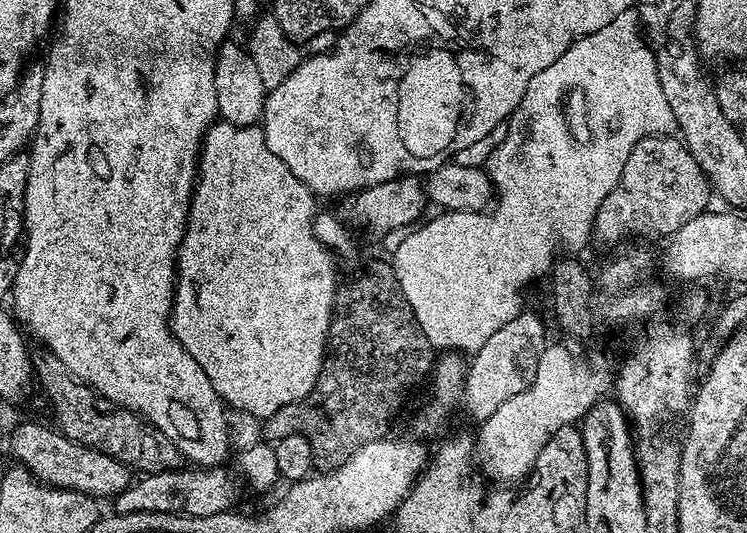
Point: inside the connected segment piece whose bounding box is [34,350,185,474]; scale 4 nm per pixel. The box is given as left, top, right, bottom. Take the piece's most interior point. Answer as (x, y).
(81, 415)

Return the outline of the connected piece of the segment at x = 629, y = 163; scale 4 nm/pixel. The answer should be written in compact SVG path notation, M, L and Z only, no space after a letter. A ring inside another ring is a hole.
M672 134L647 136L630 150L618 186L614 186L602 206L598 206L592 231L595 239L604 244L616 244L631 236L660 242L674 235L678 226L686 226L686 222L702 215L709 207L708 199L713 196L706 174L698 162L694 162L683 139Z

